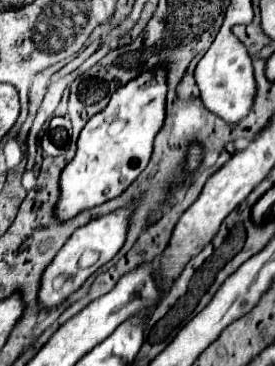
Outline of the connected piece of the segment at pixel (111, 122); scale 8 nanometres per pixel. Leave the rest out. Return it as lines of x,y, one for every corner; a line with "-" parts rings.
165,69
145,71
119,87
109,105
89,119
79,135
75,157
61,171
59,199
55,205
55,217
61,223
121,195
147,167
153,151
153,137
165,119
165,93

